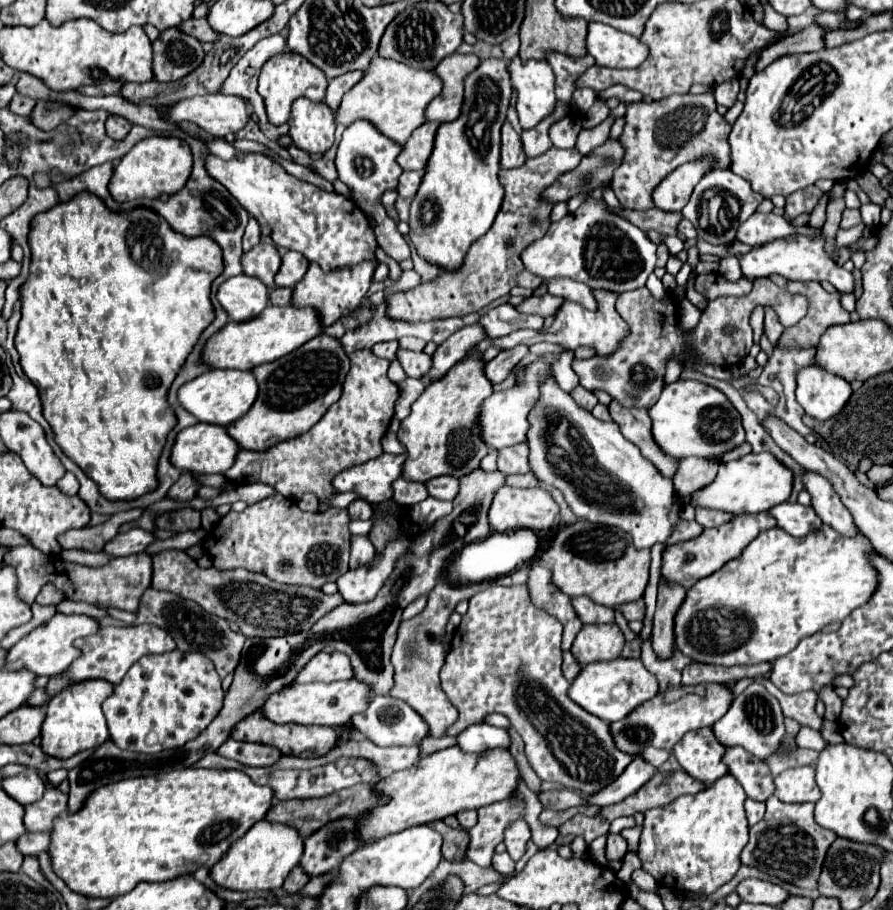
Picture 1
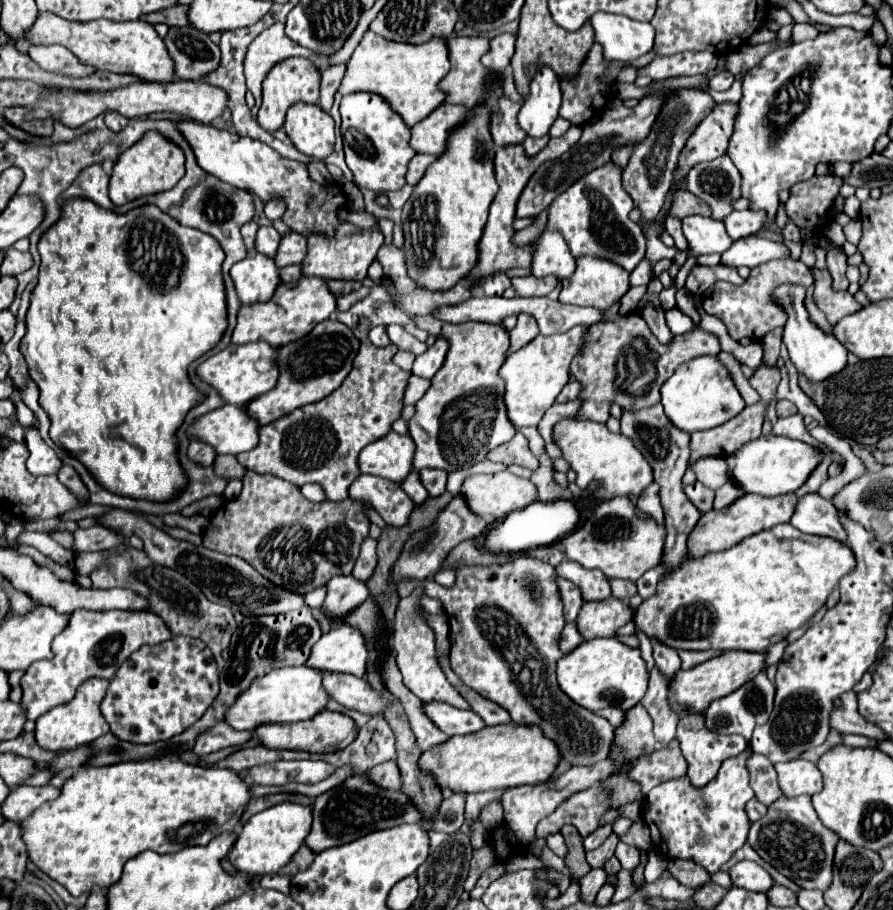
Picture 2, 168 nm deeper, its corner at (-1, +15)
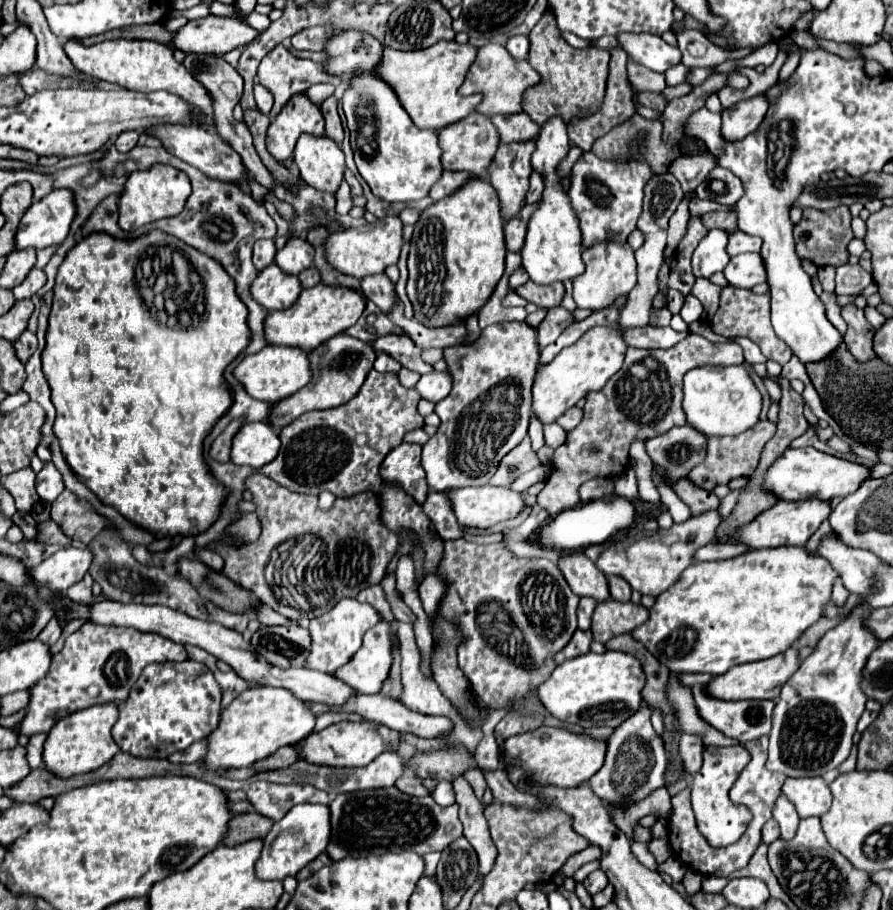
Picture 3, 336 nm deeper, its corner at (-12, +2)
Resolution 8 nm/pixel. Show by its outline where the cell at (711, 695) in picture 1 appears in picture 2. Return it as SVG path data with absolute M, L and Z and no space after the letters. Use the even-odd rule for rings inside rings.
M723 652L717 658L711 658L691 670L679 670L677 676L671 680L671 692L669 692L669 704L675 712L685 710L687 706L705 712L705 708L717 700L723 698L737 688L741 688L745 682L753 680L759 672L765 670L765 652Z

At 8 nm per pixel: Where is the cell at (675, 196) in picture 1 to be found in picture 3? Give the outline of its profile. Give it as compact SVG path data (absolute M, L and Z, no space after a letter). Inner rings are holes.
M756 95L752 99L740 101L722 113L722 135L726 141L740 141L758 125L768 111L768 101L764 95Z

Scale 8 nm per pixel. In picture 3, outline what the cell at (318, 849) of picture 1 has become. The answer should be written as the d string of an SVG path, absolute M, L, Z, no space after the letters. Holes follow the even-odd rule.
M396 787L340 793L330 803L332 835L326 853L332 861L344 857L382 855L386 851L416 851L426 855L430 851L444 851L450 843L462 837L462 823L458 821L458 805L440 807L430 795L410 797Z

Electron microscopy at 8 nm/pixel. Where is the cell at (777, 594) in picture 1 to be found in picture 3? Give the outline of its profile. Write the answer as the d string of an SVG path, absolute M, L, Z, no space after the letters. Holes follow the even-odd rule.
M792 545L750 549L734 559L694 563L670 589L656 597L656 603L650 609L650 619L634 629L632 637L672 673L722 675L732 665L768 659L790 649L792 643L822 617L838 577L838 571L834 573L834 567L824 557L810 553L806 547Z

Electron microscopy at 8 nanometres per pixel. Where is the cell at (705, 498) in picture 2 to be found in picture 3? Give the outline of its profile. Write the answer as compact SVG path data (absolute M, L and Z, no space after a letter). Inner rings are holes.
M680 479L678 483L674 483L672 489L690 507L690 511L692 511L694 517L698 517L698 515L702 515L706 511L718 509L718 505L720 505L720 499L714 493L704 491L704 489L698 489L696 485L690 485L688 479Z

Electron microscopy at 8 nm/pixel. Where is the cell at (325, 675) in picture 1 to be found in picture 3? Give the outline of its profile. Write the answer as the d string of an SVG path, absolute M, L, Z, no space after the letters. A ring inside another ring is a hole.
M386 623L374 625L366 631L362 647L356 655L332 675L348 683L358 693L378 693L392 665L392 637Z

